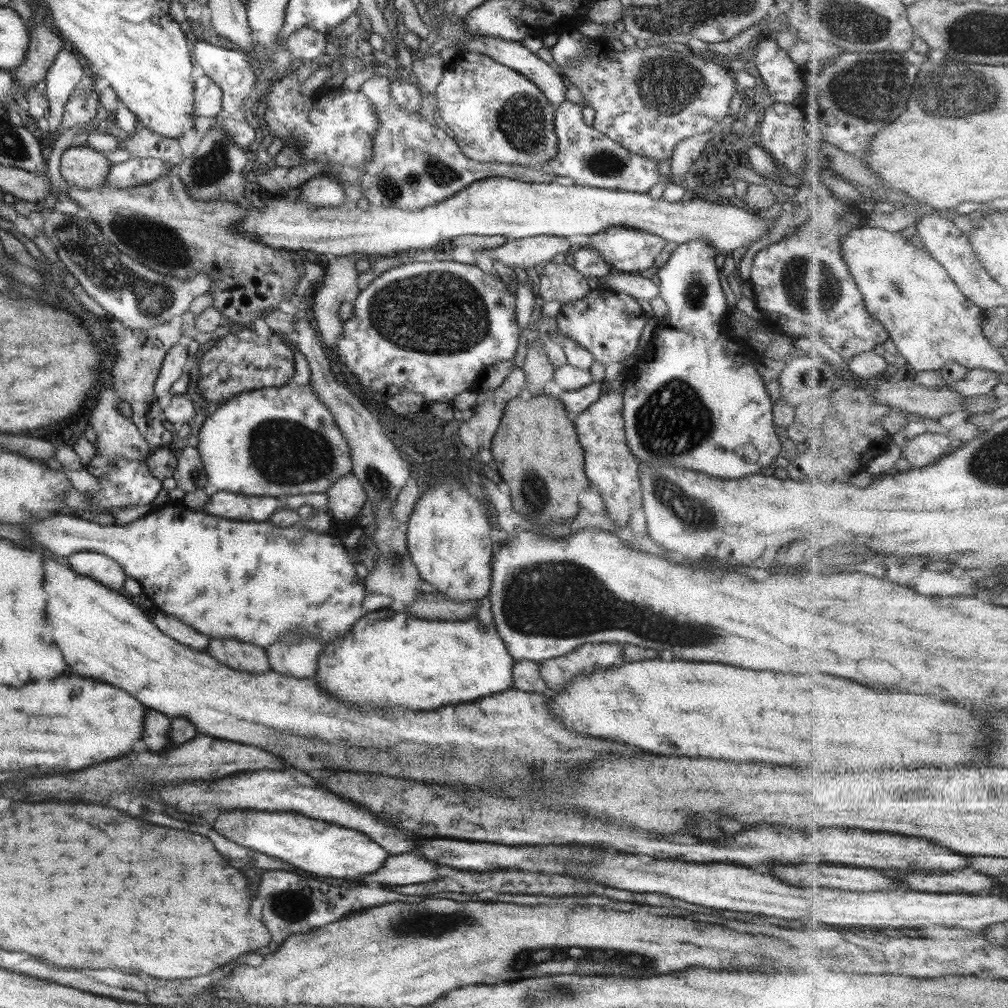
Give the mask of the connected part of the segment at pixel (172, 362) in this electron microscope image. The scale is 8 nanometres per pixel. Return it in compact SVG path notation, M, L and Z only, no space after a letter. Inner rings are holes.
M185 340L175 343L167 351L154 382L154 395L157 399L170 393L171 385L185 371L187 357Z

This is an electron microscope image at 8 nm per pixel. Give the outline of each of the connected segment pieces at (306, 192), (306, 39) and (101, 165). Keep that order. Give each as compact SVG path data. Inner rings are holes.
M318 175L307 180L300 189L297 199L311 209L329 209L344 204L343 188L332 178Z
M304 26L288 36L284 48L293 60L313 60L315 56L325 52L327 36L328 34L315 32L312 28Z
M88 146L68 147L60 158L59 172L67 186L85 190L102 186L112 166L103 154Z

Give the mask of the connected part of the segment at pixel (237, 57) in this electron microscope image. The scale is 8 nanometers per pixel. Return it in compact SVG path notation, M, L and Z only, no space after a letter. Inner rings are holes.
M191 38L191 55L190 58L196 62L203 70L204 75L213 81L221 91L221 108L222 112L228 116L239 117L242 112L244 99L249 96L251 90L255 86L256 72L251 64L247 53L243 51L225 49L219 46L208 43L208 41L195 40Z

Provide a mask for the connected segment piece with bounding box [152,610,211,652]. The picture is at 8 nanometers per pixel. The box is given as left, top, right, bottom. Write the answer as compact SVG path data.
M159 610L153 616L152 625L159 632L163 632L165 636L195 651L203 652L211 640L209 637L203 636L203 634L199 634L199 632L191 629L191 627L179 622L175 617L166 615Z

